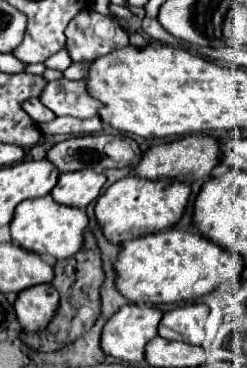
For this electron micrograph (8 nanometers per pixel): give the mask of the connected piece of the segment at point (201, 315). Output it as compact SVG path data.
M183 303L176 309L164 313L158 335L180 335L170 337L176 341L186 341L192 345L202 345L206 341L206 319L208 319L208 305L206 303Z

